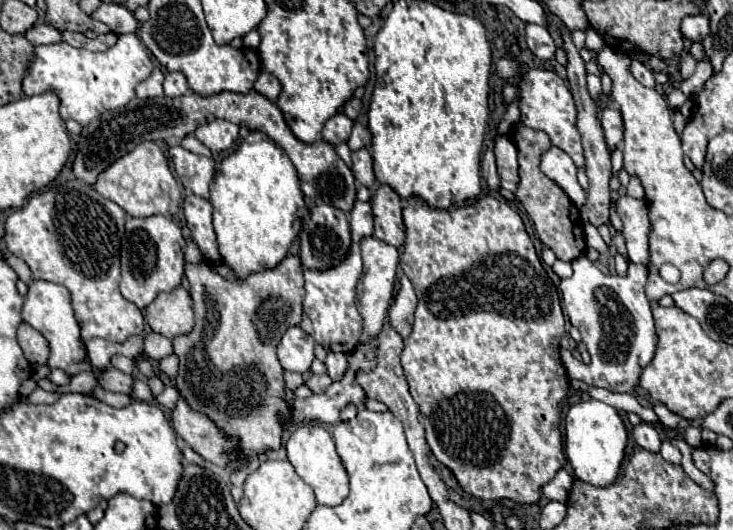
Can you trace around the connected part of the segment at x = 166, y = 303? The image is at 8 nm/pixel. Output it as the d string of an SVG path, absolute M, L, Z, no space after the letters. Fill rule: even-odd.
M176 287L174 291L160 293L144 309L144 319L154 333L160 333L168 339L190 333L194 327L190 293L184 287Z

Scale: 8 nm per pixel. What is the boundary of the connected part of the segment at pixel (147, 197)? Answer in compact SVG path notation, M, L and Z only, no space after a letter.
M154 141L140 143L134 151L126 153L124 157L108 165L98 175L94 189L102 197L118 203L132 217L150 217L156 213L172 217L174 213L178 213L178 207L180 207L178 183L168 167L168 159L164 157L164 153L160 151L160 147Z

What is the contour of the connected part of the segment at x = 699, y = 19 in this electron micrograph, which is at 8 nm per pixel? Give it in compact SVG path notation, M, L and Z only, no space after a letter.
M698 13L698 15L688 15L684 21L682 21L682 27L680 27L682 35L690 41L700 41L704 39L708 33L710 33L710 19L704 15L704 13Z

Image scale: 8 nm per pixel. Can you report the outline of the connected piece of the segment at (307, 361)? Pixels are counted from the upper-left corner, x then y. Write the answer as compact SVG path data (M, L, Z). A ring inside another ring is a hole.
M290 327L278 343L278 361L286 371L306 373L314 361L314 339L300 327Z

